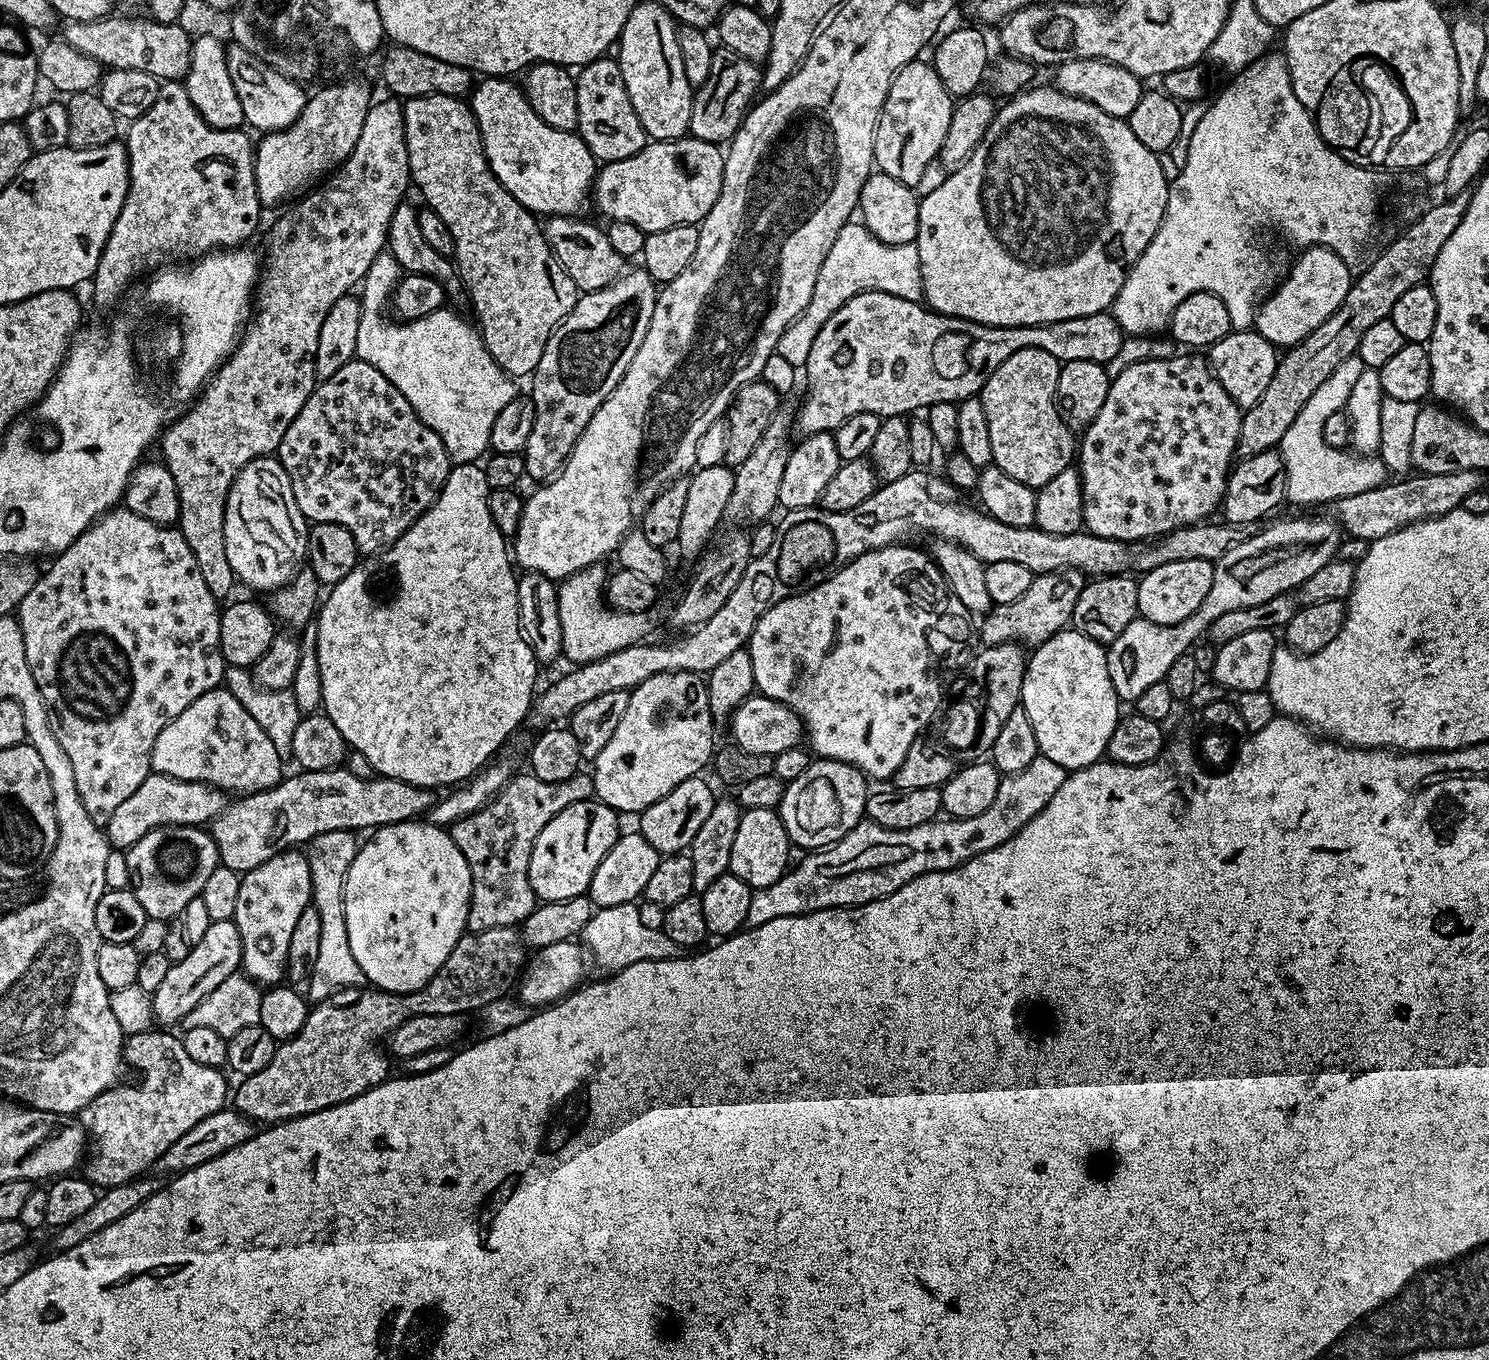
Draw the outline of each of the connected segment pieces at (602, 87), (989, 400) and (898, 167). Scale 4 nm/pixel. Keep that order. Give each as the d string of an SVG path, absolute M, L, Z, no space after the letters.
M608 59L591 60L579 69L580 76L578 72L575 77L578 134L600 162L630 158L646 143L642 122L638 122L638 114L634 114L630 94L626 94L620 65L615 59Z
M1018 350L990 374L978 394L990 426L992 464L1037 490L1074 460L1074 433L1064 425L1056 402L1061 367L1062 362L1046 350Z
M914 59L896 72L876 123L874 138L875 167L909 186L916 186L939 157L954 107L954 98L946 86L942 86L942 78L938 78L931 63L922 61Z

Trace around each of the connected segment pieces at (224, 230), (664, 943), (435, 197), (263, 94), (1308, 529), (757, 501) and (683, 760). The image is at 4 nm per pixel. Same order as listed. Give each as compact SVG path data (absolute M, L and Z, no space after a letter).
M161 83L160 89L158 90L158 99L154 102L154 106L150 106L150 110L146 110L146 114L142 114L137 120L131 121L131 123L127 125L127 128L128 189L126 190L126 202L122 206L122 210L118 210L118 218L114 218L114 230L110 230L110 238L106 238L106 246L102 250L102 258L98 262L98 270L94 277L94 283L91 285L91 288L93 287L93 298L101 300L104 304L114 303L120 295L123 297L125 293L129 291L128 283L130 283L139 272L145 271L144 273L147 273L149 270L159 269L161 265L167 261L164 260L167 256L199 258L203 256L205 252L231 250L237 246L247 245L249 243L248 239L255 234L256 227L260 224L260 211L262 211L262 205L258 198L256 175L254 174L254 162L256 161L254 155L254 140L251 140L251 138L247 136L247 134L249 135L247 131L241 130L240 128L231 128L230 130L211 128L198 114L198 110L194 110L194 102L190 102L187 87L185 87L183 83Z
M635 903L609 908L596 908L582 931L582 939L592 955L592 964L600 974L615 974L634 966L634 962L647 960L674 960L681 955L682 949L663 930L649 930L638 918L638 907Z
M440 95L405 99L403 106L406 150L408 151L408 171L410 173L411 183L414 185L414 188L417 188L424 195L423 203L436 211L438 218L442 218L442 222L450 230L450 234L454 238L454 267L459 279L461 281L464 279L464 288L468 291L469 298L472 299L472 308L476 311L477 321L475 320L475 323L478 325L480 337L484 339L486 350L494 358L494 362L498 362L500 369L508 373L509 376L513 378L521 378L520 376L524 376L524 378L531 377L532 373L536 371L538 362L542 358L542 350L546 346L550 334L568 317L570 310L575 306L578 299L578 289L574 286L570 274L566 274L566 270L562 270L562 262L558 262L558 258L552 253L552 247L549 246L548 239L544 236L541 221L533 213L529 212L527 208L523 208L500 185L498 178L490 170L488 159L484 153L484 143L480 137L480 131L476 125L476 119L474 118L471 107L459 96Z
M235 42L229 43L226 48L226 66L230 70L230 82L234 82L234 90L238 90L238 102L242 102L242 114L244 124L249 129L257 128L257 133L283 132L289 128L298 118L298 114L304 108L306 92L299 88L295 79L289 78L271 64L264 63L259 56L250 50L246 50L242 45Z
M1292 516L1289 520L1276 520L1273 524L1266 525L1261 532L1256 532L1253 536L1252 533L1245 535L1243 540L1226 550L1220 560L1215 561L1210 590L1206 598L1202 598L1202 606L1198 606L1198 610L1194 610L1190 618L1182 618L1182 622L1173 624L1159 624L1137 618L1130 622L1130 626L1126 626L1126 630L1122 630L1122 634L1118 634L1118 638L1114 638L1112 644L1107 645L1110 682L1114 682L1116 697L1122 702L1134 702L1148 687L1163 681L1166 670L1170 670L1170 665L1177 658L1189 655L1190 649L1197 643L1195 640L1207 633L1214 618L1222 618L1222 614L1230 614L1230 610L1258 606L1278 594L1299 589L1300 585L1306 582L1306 578L1310 578L1310 574L1315 574L1316 571L1322 570L1322 566L1337 559L1341 543L1342 529L1339 523L1335 519L1327 520L1324 516Z
M781 406L774 414L770 426L766 426L766 434L758 438L758 446L754 446L750 458L746 462L735 465L734 494L730 494L727 519L752 520L764 522L769 519L772 511L777 511L780 499L778 486L782 486L782 473L786 471L786 462L790 451L788 435L794 432L794 412L788 406Z
M663 672L646 678L628 692L626 714L614 730L614 738L606 742L606 750L598 754L590 775L596 791L595 799L617 813L645 812L674 786L691 776L703 773L704 763L714 756L714 725L708 701L708 686L703 675L695 672Z

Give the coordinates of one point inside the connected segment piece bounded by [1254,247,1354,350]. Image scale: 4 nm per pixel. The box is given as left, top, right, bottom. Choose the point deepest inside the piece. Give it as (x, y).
(1318, 280)

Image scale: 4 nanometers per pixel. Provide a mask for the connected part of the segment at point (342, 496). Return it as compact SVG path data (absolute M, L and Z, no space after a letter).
M353 359L327 380L317 383L298 418L290 422L278 449L278 459L293 487L294 500L312 524L336 524L350 530L364 554L384 551L438 498L450 471L442 438L418 418L414 406L370 362Z

